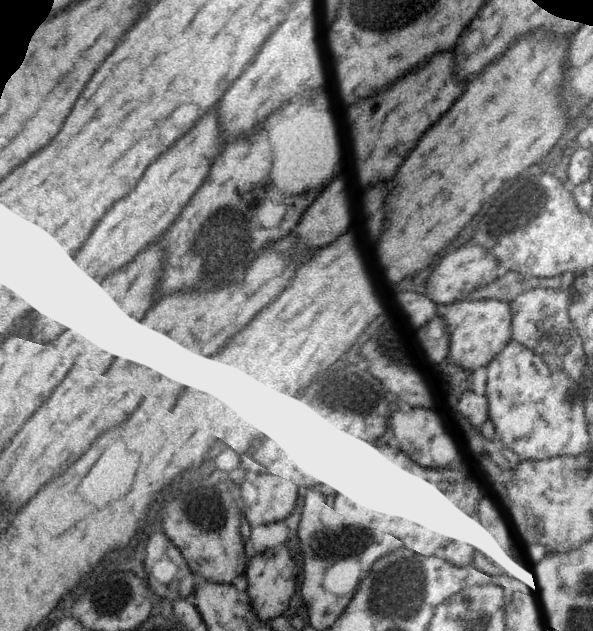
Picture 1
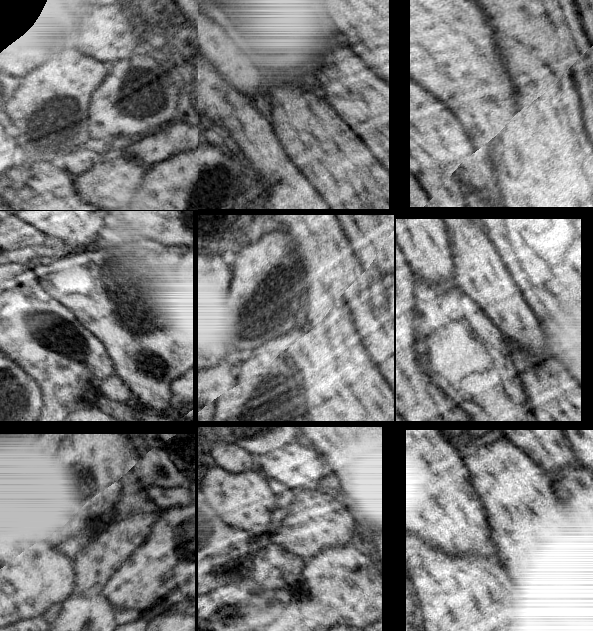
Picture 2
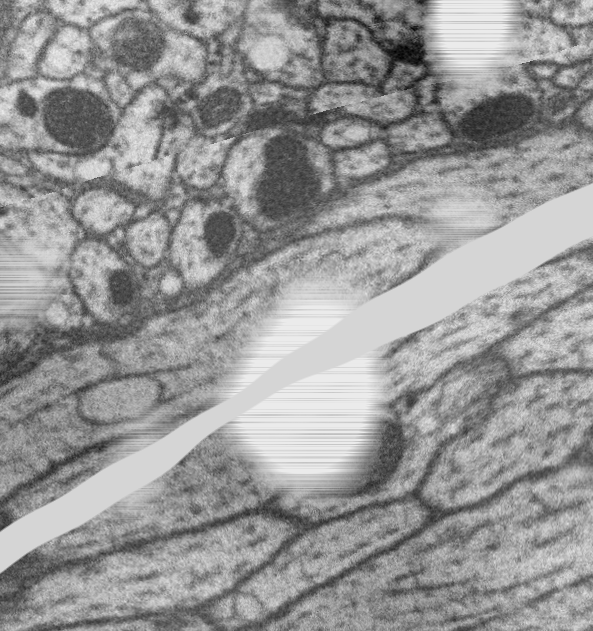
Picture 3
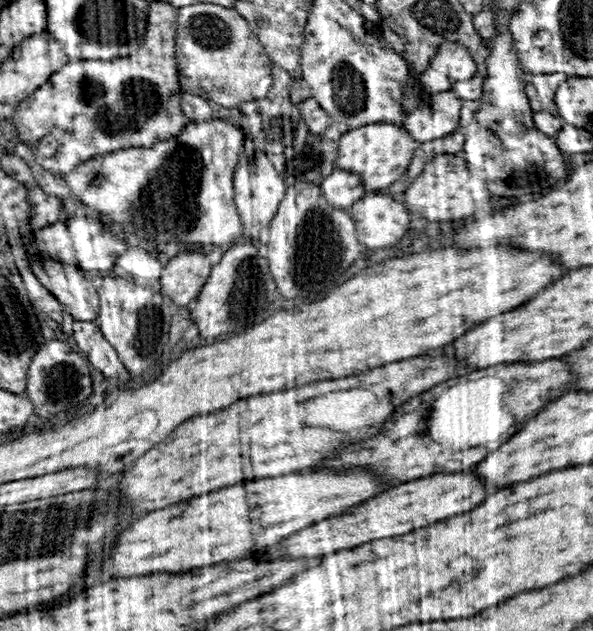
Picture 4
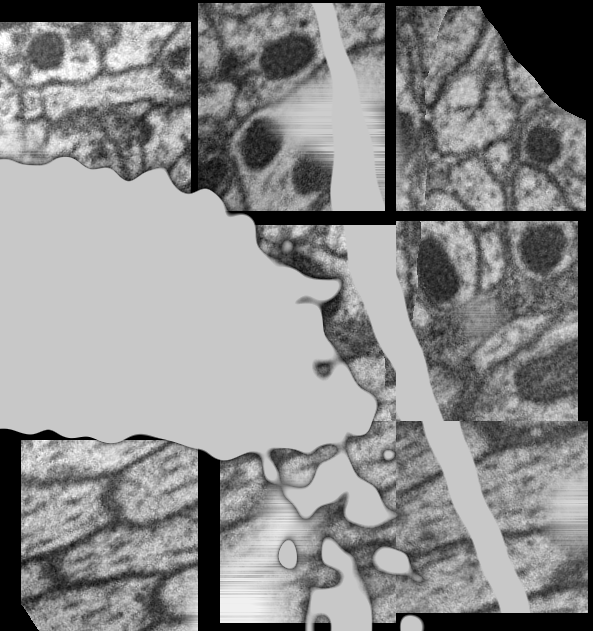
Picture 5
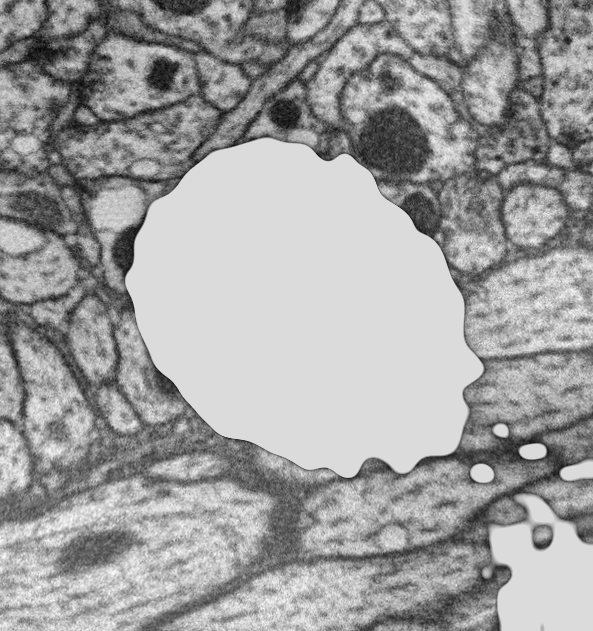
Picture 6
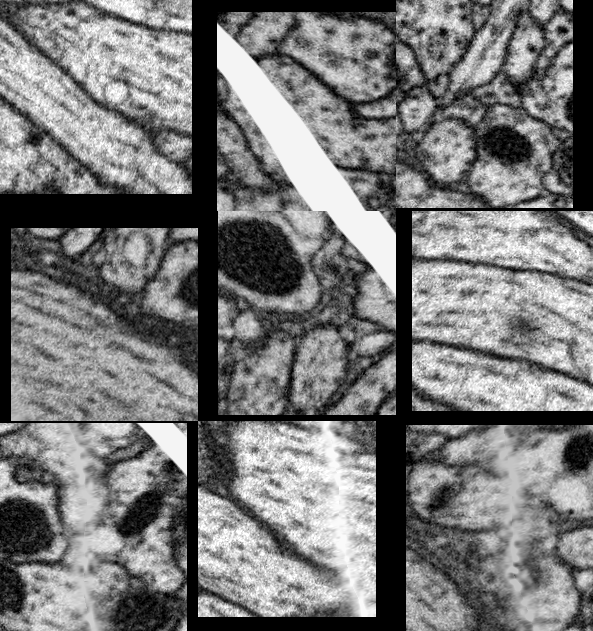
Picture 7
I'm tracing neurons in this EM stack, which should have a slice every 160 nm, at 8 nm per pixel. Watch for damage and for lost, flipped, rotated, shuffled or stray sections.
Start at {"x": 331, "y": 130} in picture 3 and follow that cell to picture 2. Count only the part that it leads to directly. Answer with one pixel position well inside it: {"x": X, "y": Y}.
{"x": 232, "y": 458}

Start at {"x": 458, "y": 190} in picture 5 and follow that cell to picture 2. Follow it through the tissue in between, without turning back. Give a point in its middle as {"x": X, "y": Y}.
{"x": 108, "y": 185}

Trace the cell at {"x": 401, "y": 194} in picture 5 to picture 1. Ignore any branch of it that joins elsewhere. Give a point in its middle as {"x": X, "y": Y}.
{"x": 271, "y": 496}

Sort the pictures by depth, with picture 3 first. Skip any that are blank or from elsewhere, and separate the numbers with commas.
3, 1, 4, 2, 5, 6, 7

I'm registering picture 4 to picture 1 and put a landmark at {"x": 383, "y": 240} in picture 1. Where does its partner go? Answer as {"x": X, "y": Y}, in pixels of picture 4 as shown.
{"x": 456, "y": 262}

